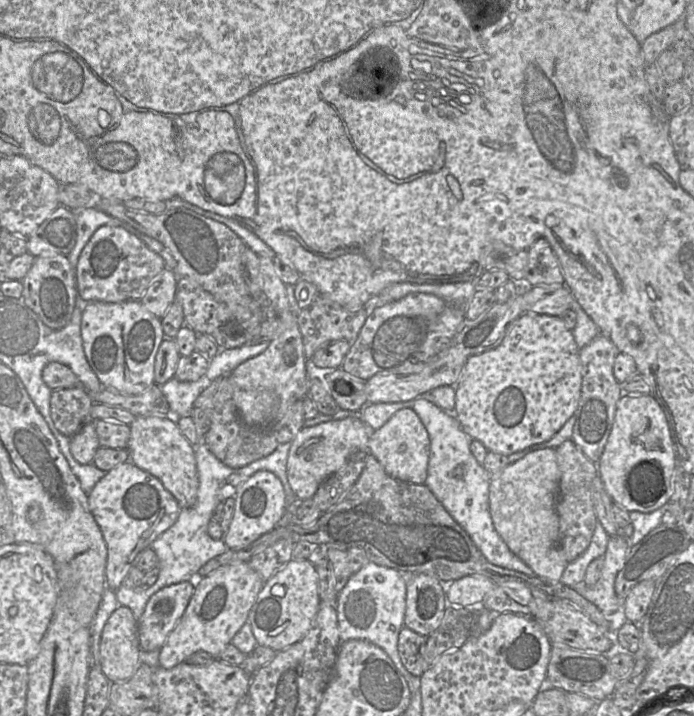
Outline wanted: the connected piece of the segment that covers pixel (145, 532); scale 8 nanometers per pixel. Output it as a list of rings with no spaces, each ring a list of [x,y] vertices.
[[[131,461],[105,473],[88,494],[88,505],[107,545],[106,587],[113,591],[128,577],[138,554],[174,525],[181,511],[162,482]]]

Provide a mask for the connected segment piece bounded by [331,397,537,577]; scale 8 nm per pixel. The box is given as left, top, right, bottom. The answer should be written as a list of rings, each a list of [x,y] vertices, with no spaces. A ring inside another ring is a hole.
[[[417,397],[405,402],[366,403],[361,411],[341,409],[331,415],[331,418],[332,420],[347,417],[360,418],[366,423],[367,434],[371,437],[375,430],[382,427],[398,410],[403,408],[411,408],[417,413],[429,435],[430,456],[425,485],[464,528],[490,563],[522,572],[529,577],[537,577],[536,573],[509,549],[495,529],[489,508],[490,476],[471,452],[470,437],[464,432],[456,417],[449,415],[435,403]]]

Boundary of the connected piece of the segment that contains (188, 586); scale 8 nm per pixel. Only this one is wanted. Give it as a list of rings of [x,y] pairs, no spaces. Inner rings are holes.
[[[183,581],[160,589],[148,600],[137,621],[139,647],[160,650],[174,629],[193,595],[195,581]]]

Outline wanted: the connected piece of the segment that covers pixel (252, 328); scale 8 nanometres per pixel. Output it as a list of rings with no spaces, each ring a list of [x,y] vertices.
[[[178,277],[174,300],[179,301],[182,305],[184,324],[197,334],[211,337],[220,349],[237,348],[250,343],[260,324],[264,321],[260,300],[252,299],[248,306],[218,302],[211,293],[187,277]]]

